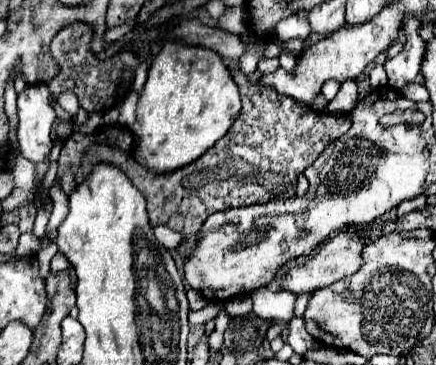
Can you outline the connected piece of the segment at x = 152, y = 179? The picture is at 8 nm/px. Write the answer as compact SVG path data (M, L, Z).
M234 70L232 74L240 90L242 112L228 130L228 136L216 142L192 164L174 172L154 174L122 150L114 150L106 144L94 144L86 150L76 174L76 180L82 182L100 162L124 170L148 202L150 224L166 224L174 232L182 234L182 242L176 248L182 258L188 258L196 250L196 236L212 212L294 196L298 174L302 174L304 168L318 158L326 144L350 128L350 120L342 114L318 114L310 106L298 104L288 96L280 96L274 88L258 90L258 80L262 76L258 70L250 76L244 76L240 70Z

